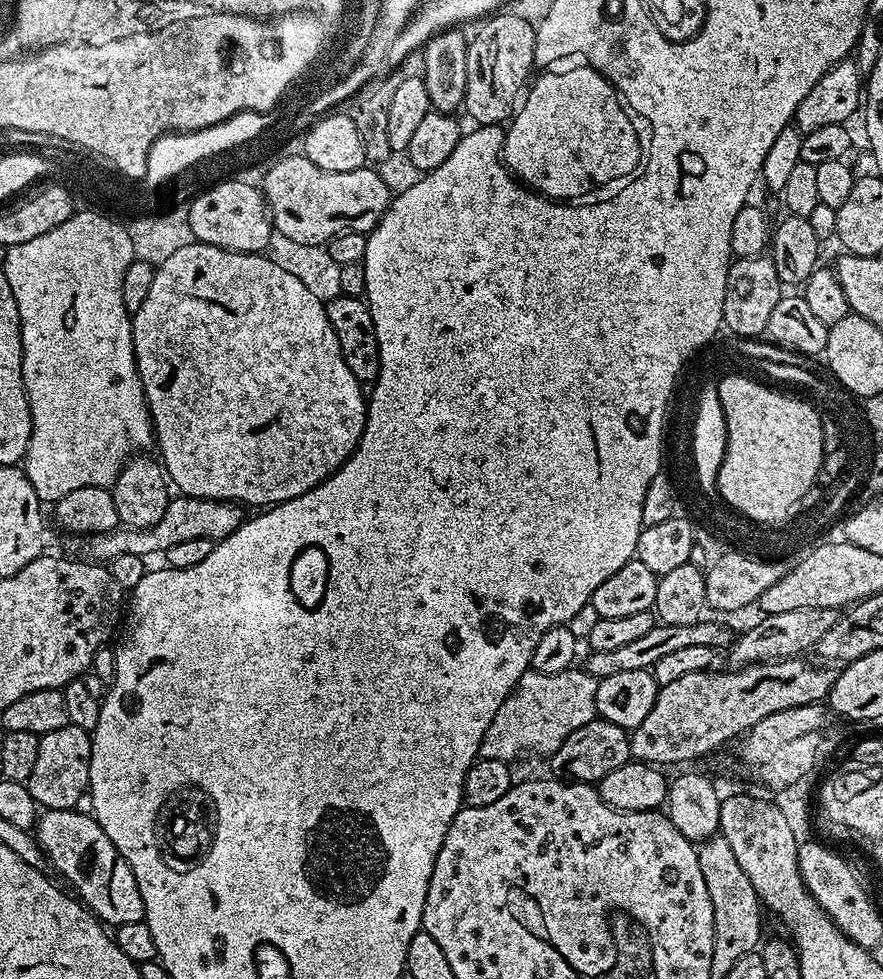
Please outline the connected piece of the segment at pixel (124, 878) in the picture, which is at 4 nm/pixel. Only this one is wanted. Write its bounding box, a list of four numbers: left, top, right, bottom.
[34,808,144,926]

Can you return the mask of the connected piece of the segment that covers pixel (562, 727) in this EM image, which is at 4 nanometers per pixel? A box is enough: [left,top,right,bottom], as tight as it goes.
[479,666,598,764]

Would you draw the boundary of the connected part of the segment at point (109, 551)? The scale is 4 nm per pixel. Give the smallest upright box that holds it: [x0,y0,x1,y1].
[79,494,246,562]

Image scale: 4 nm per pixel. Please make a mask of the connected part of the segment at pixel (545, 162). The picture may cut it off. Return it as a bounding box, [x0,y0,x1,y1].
[502,66,642,206]

